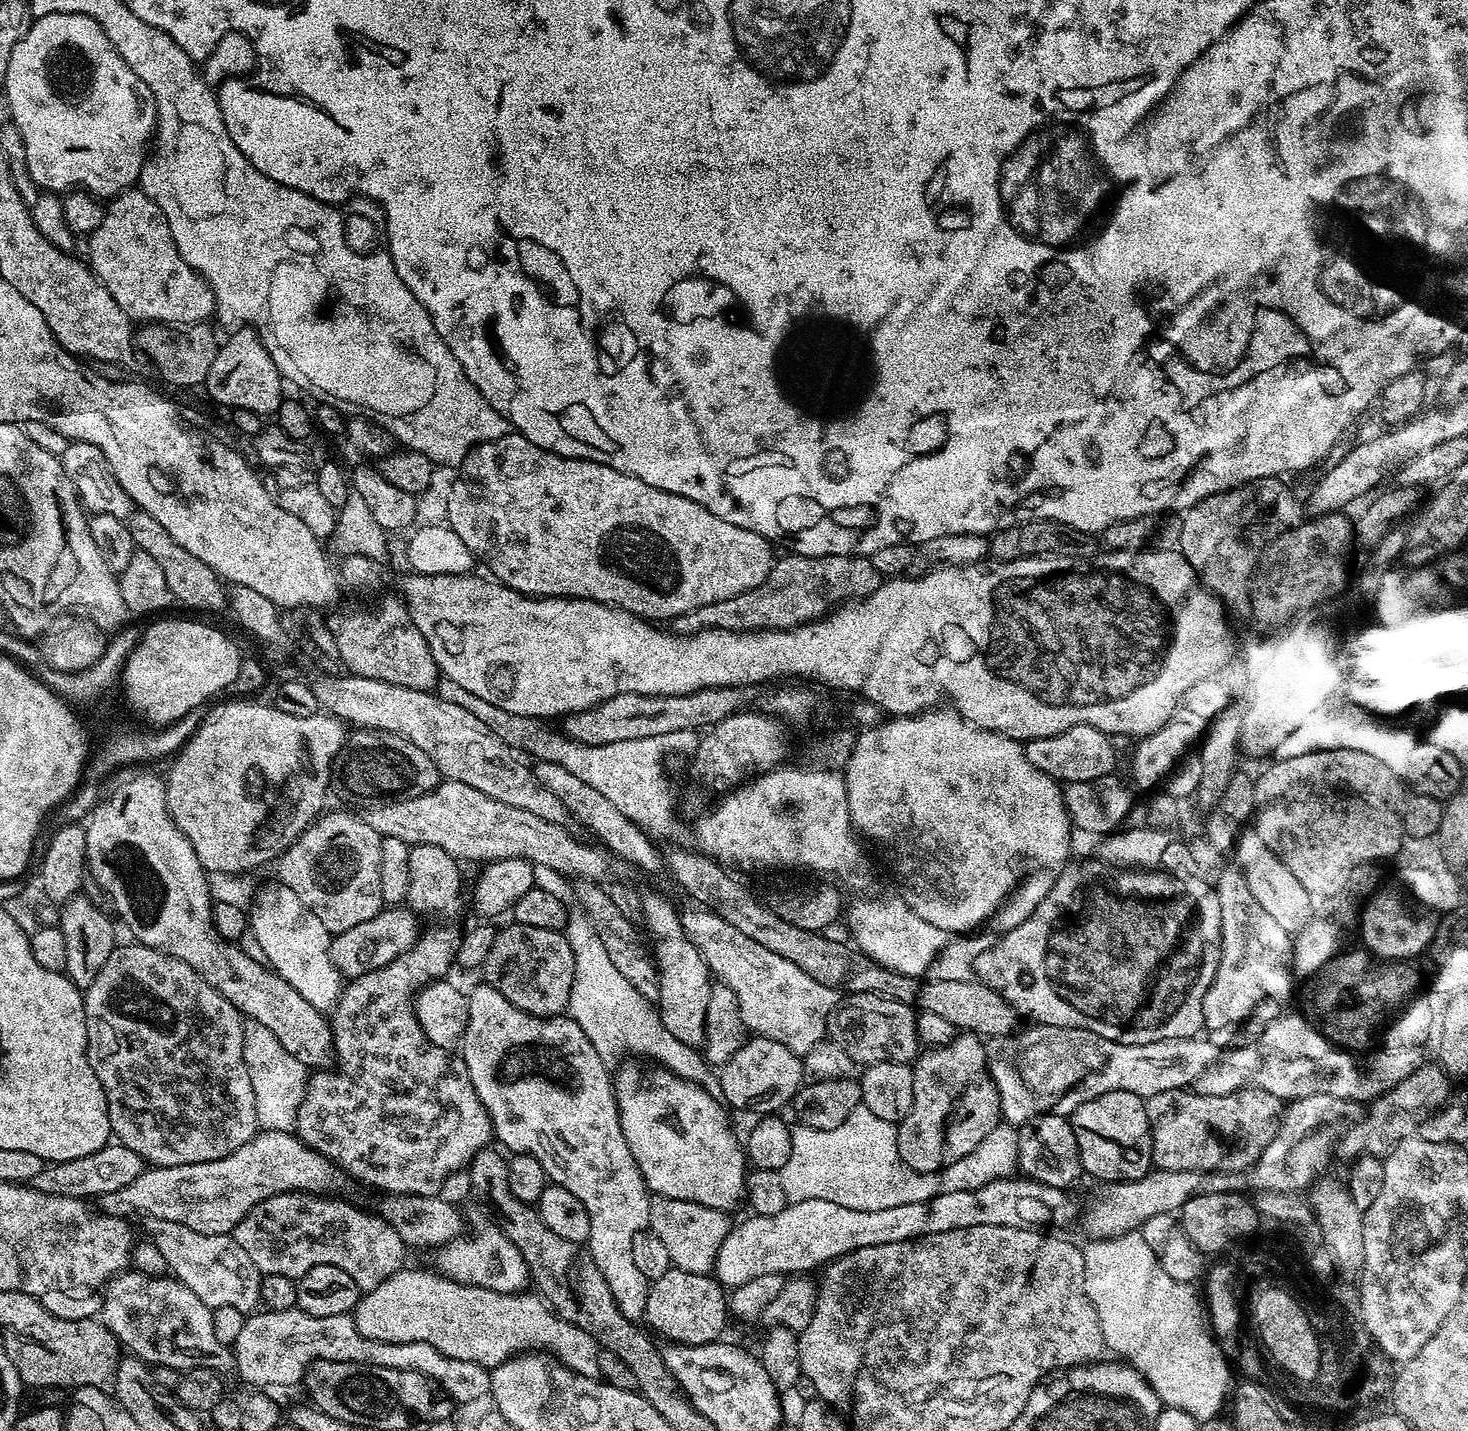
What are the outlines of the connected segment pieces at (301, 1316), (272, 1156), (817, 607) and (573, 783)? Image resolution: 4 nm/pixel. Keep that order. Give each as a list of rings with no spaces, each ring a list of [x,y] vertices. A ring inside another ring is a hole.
[[[298,1307],[278,1310],[260,1310],[249,1315],[242,1326],[242,1334],[238,1334],[234,1345],[234,1372],[241,1376],[248,1386],[257,1384],[257,1389],[268,1390],[271,1384],[284,1388],[287,1384],[299,1385],[309,1364],[316,1360],[333,1360],[334,1362],[350,1362],[351,1364],[367,1364],[373,1368],[389,1368],[390,1370],[414,1370],[426,1378],[430,1378],[457,1405],[472,1404],[489,1395],[492,1391],[492,1380],[489,1369],[474,1362],[462,1362],[462,1358],[450,1358],[446,1354],[436,1352],[434,1346],[426,1342],[378,1342],[362,1335],[355,1319],[351,1315],[318,1318],[306,1314]]]
[[[260,1130],[250,1142],[246,1142],[246,1146],[238,1146],[234,1154],[226,1154],[226,1158],[214,1162],[190,1162],[186,1166],[169,1168],[145,1167],[144,1172],[124,1188],[124,1200],[136,1204],[135,1213],[144,1215],[144,1218],[178,1222],[202,1234],[226,1236],[266,1198],[283,1192],[340,1194],[344,1180],[346,1174],[333,1160],[327,1160],[306,1146],[291,1131]]]
[[[784,554],[772,565],[770,574],[754,590],[746,590],[726,602],[718,602],[710,606],[702,606],[698,610],[688,612],[685,616],[677,616],[674,628],[677,633],[691,634],[702,628],[725,628],[731,632],[755,632],[766,628],[783,630],[796,628],[799,624],[808,624],[811,620],[819,620],[828,615],[834,606],[845,602],[867,600],[874,590],[882,583],[882,577],[877,574],[871,559],[867,556],[797,556]]]
[[[537,763],[534,773],[538,782],[550,790],[559,802],[562,802],[569,817],[573,821],[576,819],[582,827],[589,828],[597,836],[595,839],[614,856],[615,854],[621,856],[622,859],[636,868],[641,868],[644,872],[661,871],[663,873],[665,871],[665,857],[662,852],[660,856],[659,850],[647,840],[649,837],[646,835],[645,829],[641,825],[635,824],[630,818],[626,818],[626,814],[622,814],[622,810],[618,810],[618,806],[614,806],[614,802],[610,802],[610,798],[603,796],[599,790],[594,790],[594,786],[581,782],[575,774],[570,774],[570,770],[562,770],[562,766],[557,764]]]

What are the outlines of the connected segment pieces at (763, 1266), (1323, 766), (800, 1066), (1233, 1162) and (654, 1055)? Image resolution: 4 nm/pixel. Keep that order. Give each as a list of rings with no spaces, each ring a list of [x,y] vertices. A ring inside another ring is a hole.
[[[1009,1178],[995,1180],[974,1190],[943,1192],[926,1202],[906,1202],[906,1206],[890,1206],[886,1210],[850,1210],[850,1206],[838,1206],[838,1202],[826,1202],[822,1198],[797,1200],[789,1203],[788,1207],[782,1210],[782,1214],[752,1214],[749,1215],[749,1220],[742,1221],[737,1228],[735,1225],[729,1231],[726,1242],[722,1242],[722,1250],[718,1250],[714,1276],[725,1289],[731,1290],[754,1278],[762,1278],[762,1274],[806,1274],[810,1268],[819,1269],[837,1260],[839,1256],[856,1252],[866,1246],[886,1246],[890,1242],[917,1240],[930,1234],[946,1234],[946,1230],[966,1230],[970,1226],[1014,1226],[1040,1230],[1048,1226],[1044,1224],[1050,1223],[1051,1220],[1056,1224],[1064,1224],[1075,1218],[1076,1208],[1068,1195],[1063,1188],[1051,1188],[1036,1180]]]
[[[1330,750],[1302,754],[1299,758],[1276,760],[1259,777],[1255,777],[1256,811],[1254,830],[1262,842],[1313,894],[1336,892],[1352,878],[1356,866],[1385,862],[1406,844],[1402,810],[1406,788],[1401,777],[1386,762],[1378,762],[1359,750]]]
[[[753,1035],[725,1064],[719,1065],[718,1072],[723,1103],[729,1109],[755,1114],[776,1114],[784,1110],[780,1108],[788,1108],[806,1080],[804,1062],[797,1053],[782,1042],[758,1035]]]
[[[1179,1088],[1147,1097],[1144,1105],[1152,1131],[1152,1163],[1159,1170],[1243,1172],[1266,1150],[1282,1115],[1277,1096],[1257,1088],[1225,1096],[1203,1096]]]
[[[579,910],[569,911],[562,929],[565,938],[570,942],[570,950],[574,956],[572,971],[572,989],[568,995],[567,1015],[578,1026],[582,1026],[582,1034],[590,1038],[590,1042],[601,1056],[611,1058],[619,1052],[633,1052],[636,1056],[649,1056],[649,1061],[663,1066],[683,1080],[704,1082],[710,1071],[703,1055],[695,1047],[684,1045],[674,1038],[663,1026],[657,1009],[644,996],[618,974],[614,962],[606,955],[598,934],[594,934],[594,926]]]

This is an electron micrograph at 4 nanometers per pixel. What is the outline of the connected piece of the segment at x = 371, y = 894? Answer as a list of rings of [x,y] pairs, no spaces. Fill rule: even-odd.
[[[325,811],[307,828],[294,843],[278,857],[280,874],[278,880],[294,890],[302,905],[322,922],[331,934],[350,930],[361,922],[370,922],[385,907],[382,885],[378,874],[378,850],[381,833],[376,832],[364,820],[359,820],[352,812]]]

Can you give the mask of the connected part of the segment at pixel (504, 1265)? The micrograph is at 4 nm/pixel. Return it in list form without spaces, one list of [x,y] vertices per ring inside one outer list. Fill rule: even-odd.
[[[480,1220],[476,1224],[477,1232],[473,1236],[465,1235],[455,1238],[443,1245],[442,1250],[435,1253],[435,1271],[442,1276],[457,1280],[460,1284],[473,1284],[479,1288],[489,1288],[495,1292],[510,1292],[520,1294],[529,1287],[530,1277],[526,1262],[518,1247],[512,1244],[507,1234],[495,1224],[487,1224]]]

